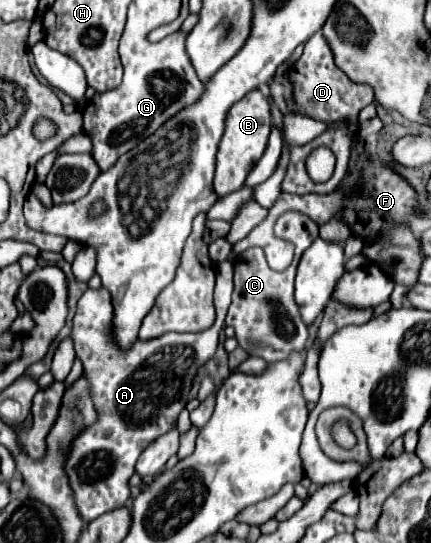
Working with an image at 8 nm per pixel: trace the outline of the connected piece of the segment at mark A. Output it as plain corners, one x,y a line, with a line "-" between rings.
224,261
216,265
216,289
214,289
213,301
216,310
216,321
210,329
200,331
200,333
164,333
154,339
136,339
132,347
122,349
118,341
114,339
114,307
110,301
110,293
102,287
98,291
86,289
86,293
78,301
78,311
74,317
74,329
72,329
72,339
74,339
74,349
76,357
84,365
84,377
88,379
90,385
90,397
94,403
94,409
98,413
98,419
82,429
72,443
68,445
68,457
66,457
66,477
74,495
74,505
78,509
78,515
84,519
84,523
94,521
96,517
124,507
130,499
130,487
128,481
134,475
134,465
140,453
158,437
168,433
170,429
176,427
176,419
180,411
188,403
188,391
192,389
192,381
198,373
200,367
204,367
216,353
218,349
218,339
224,329
224,317
230,307
230,295
234,287
234,261

